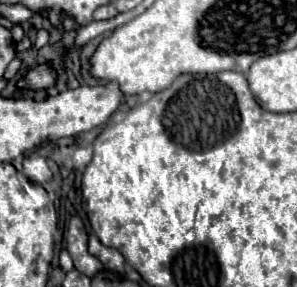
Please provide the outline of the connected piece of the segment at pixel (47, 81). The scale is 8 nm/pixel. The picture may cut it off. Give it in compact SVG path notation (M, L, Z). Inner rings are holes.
M46 64L46 66L38 66L34 70L30 70L20 82L18 86L22 90L42 90L42 88L48 88L56 82L56 76L52 72L52 68Z

